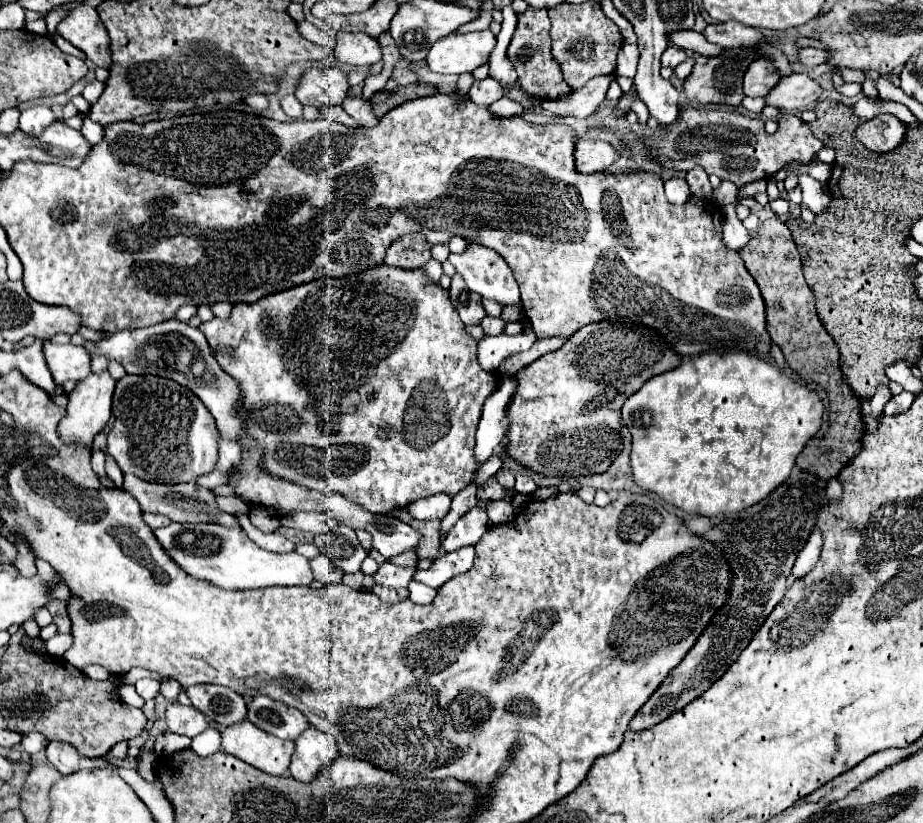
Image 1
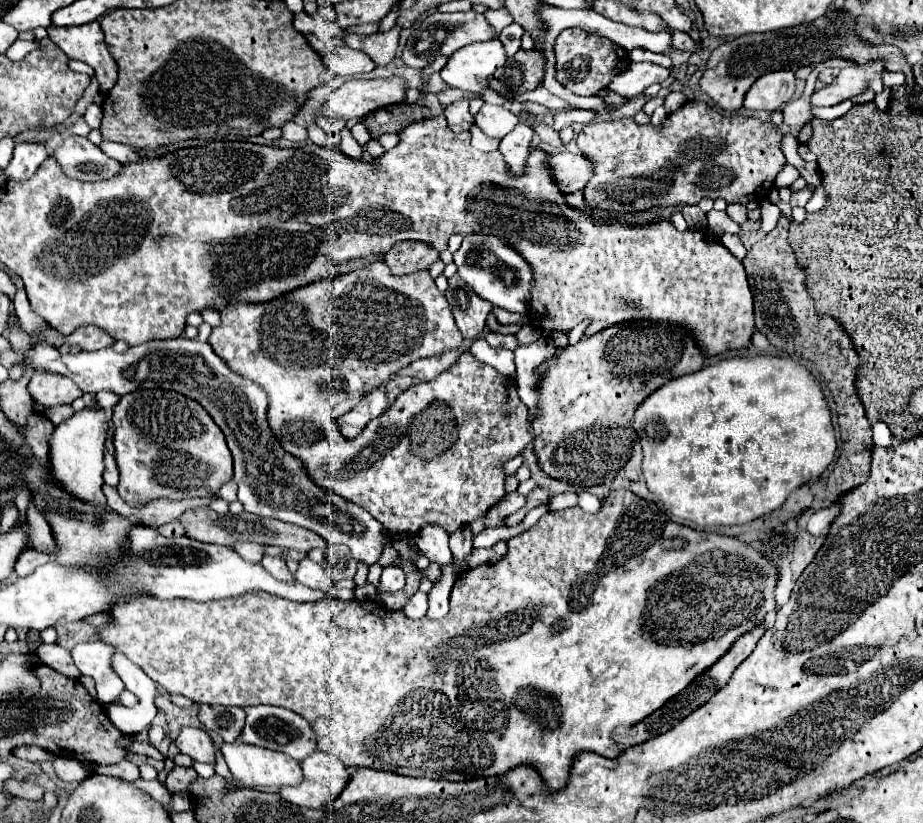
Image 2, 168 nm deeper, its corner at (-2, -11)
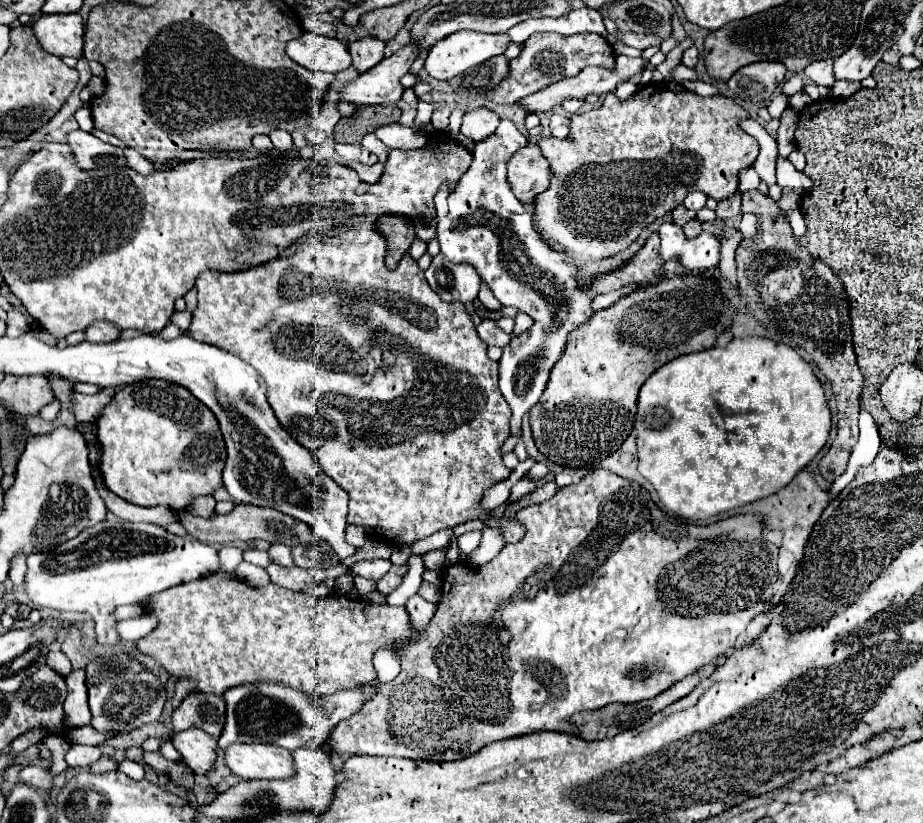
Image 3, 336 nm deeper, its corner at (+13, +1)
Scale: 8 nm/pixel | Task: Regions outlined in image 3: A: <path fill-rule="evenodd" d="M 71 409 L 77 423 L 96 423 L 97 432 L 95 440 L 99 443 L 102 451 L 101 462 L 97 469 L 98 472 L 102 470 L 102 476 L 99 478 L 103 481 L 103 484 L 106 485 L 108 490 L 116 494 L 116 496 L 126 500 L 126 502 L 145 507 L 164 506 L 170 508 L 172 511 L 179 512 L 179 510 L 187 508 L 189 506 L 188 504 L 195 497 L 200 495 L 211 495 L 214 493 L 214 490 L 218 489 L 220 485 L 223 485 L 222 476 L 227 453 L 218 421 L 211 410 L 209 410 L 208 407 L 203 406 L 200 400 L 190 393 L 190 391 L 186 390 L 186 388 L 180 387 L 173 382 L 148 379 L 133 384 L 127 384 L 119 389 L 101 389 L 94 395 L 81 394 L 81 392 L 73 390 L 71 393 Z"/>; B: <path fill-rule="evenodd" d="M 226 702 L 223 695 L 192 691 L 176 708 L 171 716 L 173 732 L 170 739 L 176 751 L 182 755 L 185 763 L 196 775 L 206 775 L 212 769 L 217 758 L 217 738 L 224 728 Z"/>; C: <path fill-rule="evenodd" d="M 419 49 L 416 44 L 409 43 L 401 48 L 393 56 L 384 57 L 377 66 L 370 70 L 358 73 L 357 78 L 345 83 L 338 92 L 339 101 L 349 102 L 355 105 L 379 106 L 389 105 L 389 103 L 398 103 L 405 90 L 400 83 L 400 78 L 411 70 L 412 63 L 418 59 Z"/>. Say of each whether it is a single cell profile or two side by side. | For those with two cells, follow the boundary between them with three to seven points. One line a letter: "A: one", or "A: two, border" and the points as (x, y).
A: two, border (117, 389), (100, 410), (96, 422)
B: two, border (173, 732), (194, 726), (200, 727), (216, 738)
C: one

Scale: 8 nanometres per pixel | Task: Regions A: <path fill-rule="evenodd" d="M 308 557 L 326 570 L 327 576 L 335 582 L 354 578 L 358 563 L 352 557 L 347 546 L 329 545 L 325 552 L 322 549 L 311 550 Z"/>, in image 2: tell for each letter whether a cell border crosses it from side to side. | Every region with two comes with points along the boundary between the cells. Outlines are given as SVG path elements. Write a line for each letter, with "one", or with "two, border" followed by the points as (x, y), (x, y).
A: one

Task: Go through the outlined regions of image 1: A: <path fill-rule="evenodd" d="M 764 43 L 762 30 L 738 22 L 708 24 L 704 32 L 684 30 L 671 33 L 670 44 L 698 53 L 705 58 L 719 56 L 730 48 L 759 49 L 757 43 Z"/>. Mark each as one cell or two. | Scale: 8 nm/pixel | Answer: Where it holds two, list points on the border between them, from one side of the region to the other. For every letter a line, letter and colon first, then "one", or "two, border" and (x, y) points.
A: two, border (702, 33), (708, 40), (726, 48)

